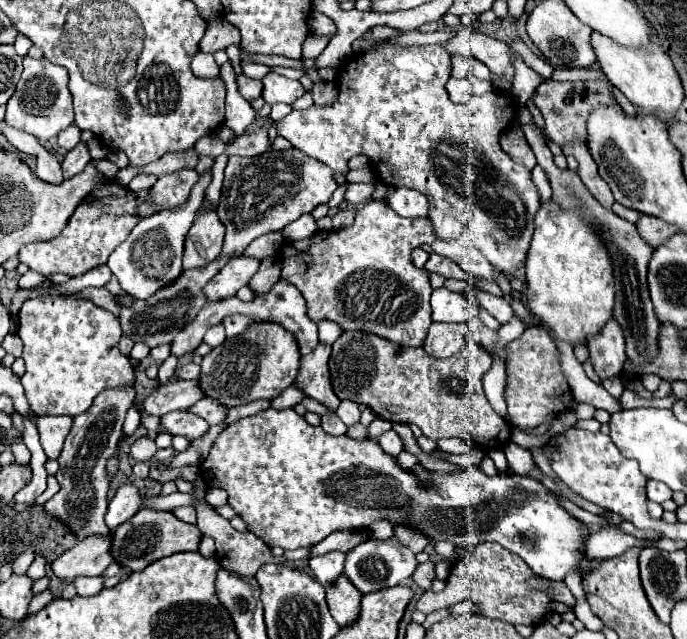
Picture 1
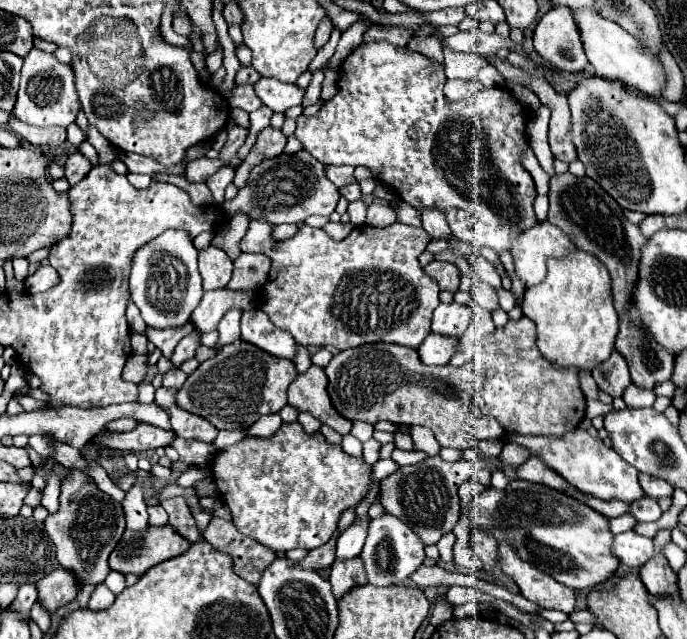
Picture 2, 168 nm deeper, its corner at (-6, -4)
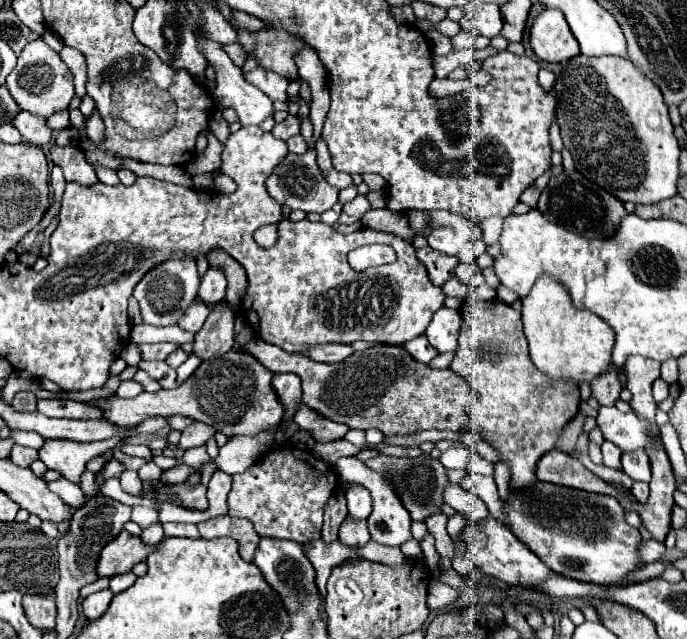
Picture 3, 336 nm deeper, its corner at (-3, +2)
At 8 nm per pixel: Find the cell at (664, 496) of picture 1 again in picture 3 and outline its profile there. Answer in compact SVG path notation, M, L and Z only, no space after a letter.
M622 453L622 469L634 481L650 483L650 479L652 479L650 459L646 453Z

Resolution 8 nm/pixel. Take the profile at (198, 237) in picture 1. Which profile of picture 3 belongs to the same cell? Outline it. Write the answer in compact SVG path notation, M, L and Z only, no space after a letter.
M210 267L204 277L202 285L198 289L198 297L204 301L222 301L226 293L226 275L218 267Z

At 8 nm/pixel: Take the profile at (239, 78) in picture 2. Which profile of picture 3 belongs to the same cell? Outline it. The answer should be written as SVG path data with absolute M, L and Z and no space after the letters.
M240 43L226 45L226 53L228 53L228 57L230 57L238 67L244 67L244 63L246 63L246 51L242 49Z

